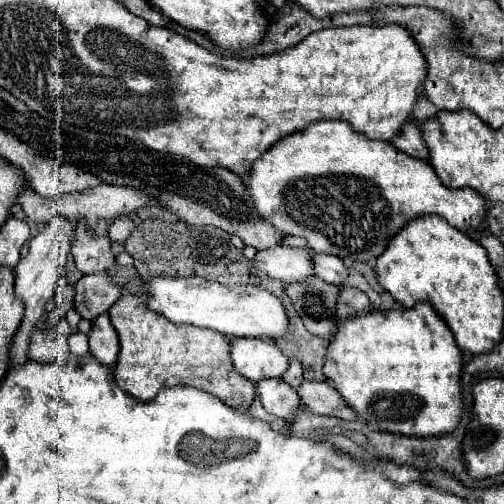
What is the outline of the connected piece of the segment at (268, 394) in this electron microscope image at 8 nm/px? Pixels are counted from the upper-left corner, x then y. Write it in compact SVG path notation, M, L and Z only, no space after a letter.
M262 380L256 388L258 396L260 396L260 402L262 406L278 416L278 418L284 418L284 420L292 420L298 412L304 410L302 402L298 400L298 392L286 384L284 380Z

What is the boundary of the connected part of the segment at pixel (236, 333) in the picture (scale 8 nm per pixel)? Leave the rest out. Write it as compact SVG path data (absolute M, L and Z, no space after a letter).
M154 278L144 284L150 294L148 308L164 314L174 324L192 324L198 328L210 328L232 338L262 338L276 342L290 336L290 322L282 300L272 292L252 286L238 284L234 288L210 282L206 278Z

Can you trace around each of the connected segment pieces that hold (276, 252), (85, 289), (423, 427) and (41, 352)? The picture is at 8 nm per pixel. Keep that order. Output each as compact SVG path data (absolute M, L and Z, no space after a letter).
M274 246L270 250L256 252L254 268L284 282L304 282L314 276L314 260L308 248L292 248L292 246Z
M106 272L82 276L74 288L74 308L84 320L94 320L98 314L108 312L110 306L122 296L122 288L116 286Z
M418 302L414 308L406 310L390 310L390 312L378 312L378 310L370 310L366 314L358 314L346 322L342 322L338 326L338 332L328 348L328 360L324 364L324 374L326 378L332 382L332 386L340 392L340 396L346 400L346 404L350 408L354 408L364 420L368 422L378 422L380 430L384 432L392 432L392 434L404 434L404 436L416 436L416 438L428 438L428 436L444 436L456 430L456 426L462 420L464 414L464 402L462 402L462 386L460 386L460 372L462 372L462 352L458 350L458 344L454 342L454 336L450 336L450 330L446 326L446 322L442 322L442 318L438 318L438 314L434 314L434 308L426 302Z
M44 328L34 330L30 338L30 358L42 364L54 364L68 360L70 350L66 338L58 332L58 328Z

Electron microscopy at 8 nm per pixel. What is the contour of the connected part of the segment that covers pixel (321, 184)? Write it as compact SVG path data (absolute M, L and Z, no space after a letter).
M338 120L316 122L304 132L282 138L252 164L246 190L252 196L256 210L262 214L262 218L270 220L276 230L290 236L302 236L316 252L332 254L342 260L374 262L386 250L388 242L398 234L398 230L402 230L414 218L426 214L442 216L450 226L466 232L468 236L488 230L486 214L490 204L486 198L482 198L482 194L472 188L446 188L428 162L410 158L388 142L370 140L364 134L350 130L350 124Z

